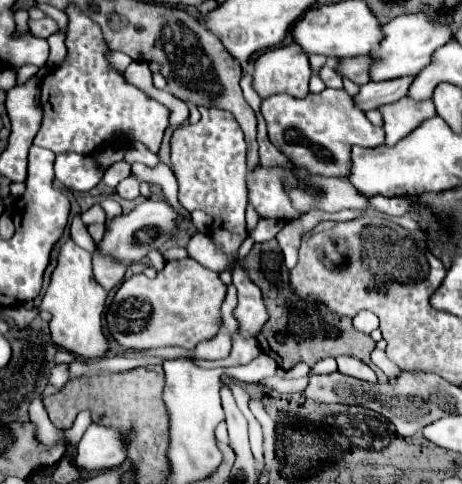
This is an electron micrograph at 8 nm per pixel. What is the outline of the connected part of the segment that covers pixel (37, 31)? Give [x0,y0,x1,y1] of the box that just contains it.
[28,17,58,39]

